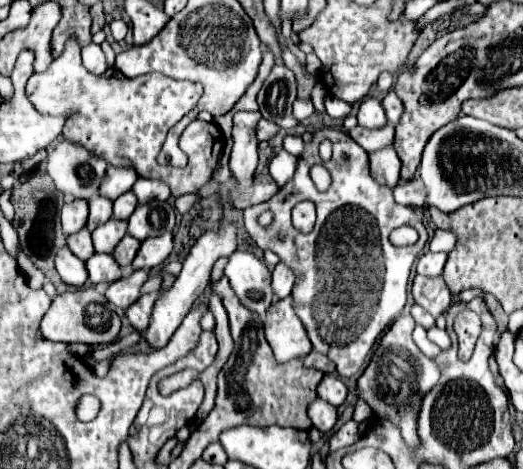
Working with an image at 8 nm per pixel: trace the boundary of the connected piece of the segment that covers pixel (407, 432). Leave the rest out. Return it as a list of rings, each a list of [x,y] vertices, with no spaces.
[[[411,316],[397,318],[391,324],[391,328],[381,338],[363,376],[357,380],[357,392],[359,398],[367,400],[377,416],[387,416],[395,420],[401,426],[405,442],[415,448],[415,444],[419,444],[419,438],[415,436],[415,416],[419,410],[419,400],[437,384],[439,370],[435,368],[435,362],[427,358],[413,342],[413,328],[415,320]]]

